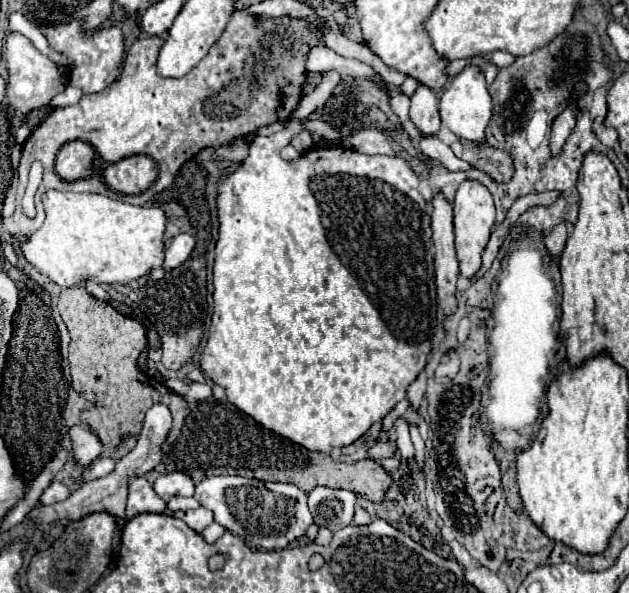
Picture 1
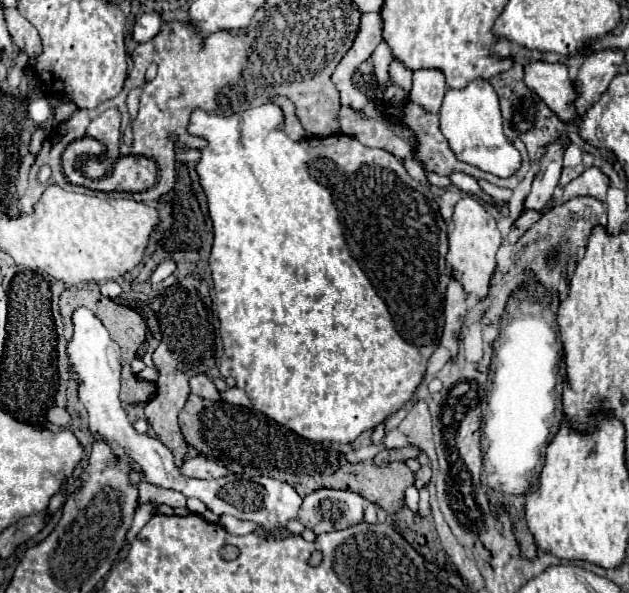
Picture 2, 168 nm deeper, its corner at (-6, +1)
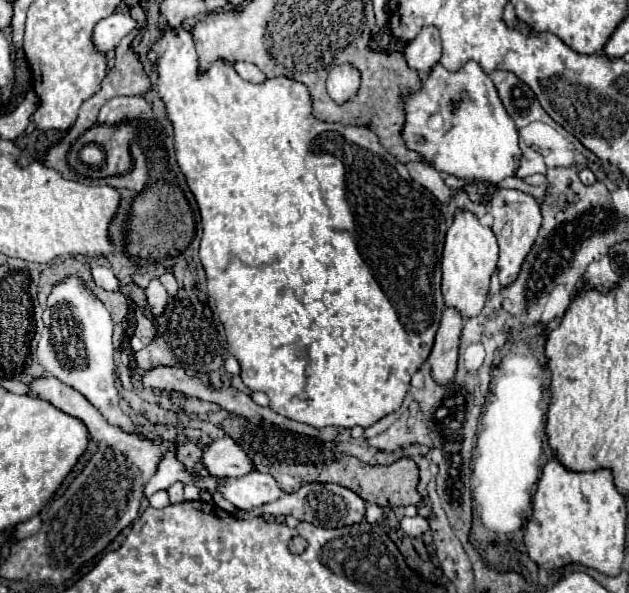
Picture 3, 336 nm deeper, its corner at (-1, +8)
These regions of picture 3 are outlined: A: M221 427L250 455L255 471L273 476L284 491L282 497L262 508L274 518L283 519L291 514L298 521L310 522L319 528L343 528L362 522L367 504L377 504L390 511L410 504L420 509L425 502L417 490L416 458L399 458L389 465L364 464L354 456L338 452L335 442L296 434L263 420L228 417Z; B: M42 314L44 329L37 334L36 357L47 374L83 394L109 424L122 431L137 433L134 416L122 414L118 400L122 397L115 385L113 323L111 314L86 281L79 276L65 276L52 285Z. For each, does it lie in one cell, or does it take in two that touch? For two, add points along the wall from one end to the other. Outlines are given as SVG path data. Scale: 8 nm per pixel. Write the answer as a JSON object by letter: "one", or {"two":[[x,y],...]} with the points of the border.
{"A":{"two":[[285,493],[295,491],[302,485],[310,482],[331,482],[351,489],[367,503]]},"B":"one"}

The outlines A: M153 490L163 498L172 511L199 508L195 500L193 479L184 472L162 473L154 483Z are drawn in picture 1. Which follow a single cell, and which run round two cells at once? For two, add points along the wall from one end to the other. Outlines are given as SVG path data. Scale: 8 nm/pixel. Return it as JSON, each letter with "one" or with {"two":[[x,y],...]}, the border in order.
{"A":{"two":[[193,497],[177,495],[166,502]]}}

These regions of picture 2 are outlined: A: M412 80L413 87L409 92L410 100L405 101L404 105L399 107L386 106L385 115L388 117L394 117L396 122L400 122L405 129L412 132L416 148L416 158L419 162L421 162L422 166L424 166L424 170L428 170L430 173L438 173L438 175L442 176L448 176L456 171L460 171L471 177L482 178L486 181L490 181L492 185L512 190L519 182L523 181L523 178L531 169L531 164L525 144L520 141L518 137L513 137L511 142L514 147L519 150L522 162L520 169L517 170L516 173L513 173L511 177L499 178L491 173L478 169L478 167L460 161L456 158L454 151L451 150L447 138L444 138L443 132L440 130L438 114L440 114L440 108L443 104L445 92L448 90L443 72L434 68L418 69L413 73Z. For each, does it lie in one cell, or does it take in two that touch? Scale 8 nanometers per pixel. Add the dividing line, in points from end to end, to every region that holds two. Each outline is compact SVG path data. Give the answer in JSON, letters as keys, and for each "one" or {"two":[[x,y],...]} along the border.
{"A":{"two":[[409,101],[423,108],[437,114]]}}

